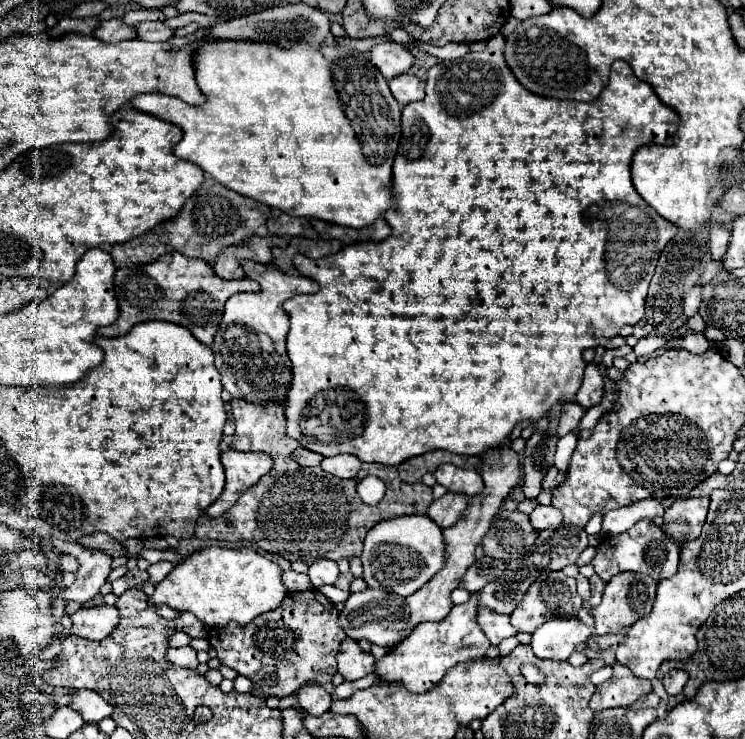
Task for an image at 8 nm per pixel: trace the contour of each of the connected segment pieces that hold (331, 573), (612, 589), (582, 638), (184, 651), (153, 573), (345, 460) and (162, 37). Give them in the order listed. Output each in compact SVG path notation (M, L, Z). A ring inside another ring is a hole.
M319 560L309 566L307 576L311 578L311 584L315 588L323 584L335 584L335 580L339 578L339 566L337 562L331 562L331 560Z
M619 572L605 584L603 600L601 604L593 610L595 618L595 634L617 634L625 628L629 628L635 620L645 618L651 612L653 600L655 600L655 586L657 582L651 576L639 574L639 572Z
M551 618L535 630L531 648L539 658L567 660L571 652L579 644L587 642L591 634L593 634L593 628L589 628L585 622L577 618L569 618L569 620Z
M185 646L185 648L167 648L167 660L175 666L183 666L183 668L189 668L189 670L195 670L197 668L197 654L191 646Z
M157 562L157 564L151 564L149 566L149 584L159 584L169 572L173 570L173 564L171 562Z
M339 454L339 456L331 456L331 458L323 458L321 468L337 478L355 478L357 472L361 470L363 462L357 456L351 454Z
M139 22L135 26L135 34L141 40L149 42L167 42L173 36L173 28L165 26L163 22Z

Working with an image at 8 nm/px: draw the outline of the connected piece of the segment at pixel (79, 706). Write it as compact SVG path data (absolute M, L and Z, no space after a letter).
M77 690L69 706L75 708L85 718L85 722L99 722L113 714L111 704L107 704L107 700L103 700L99 692L93 690Z

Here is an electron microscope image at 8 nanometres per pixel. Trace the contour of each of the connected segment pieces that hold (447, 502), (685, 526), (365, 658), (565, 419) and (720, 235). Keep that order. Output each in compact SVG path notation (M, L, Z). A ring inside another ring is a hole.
M447 492L443 498L435 500L429 506L427 516L431 516L441 528L449 528L457 520L463 518L463 514L469 508L469 502L471 502L471 496L467 496L467 494L459 494L459 492L451 494L451 492Z
M685 498L671 504L663 516L665 524L661 526L667 536L673 536L675 542L683 544L695 540L701 534L705 516L709 510L709 498Z
M351 638L343 640L337 654L337 662L339 662L339 674L345 680L359 680L369 672L373 672L375 666L375 658L371 654L365 654L361 646Z
M577 402L565 404L565 406L561 408L561 418L559 418L557 436L561 438L561 436L565 436L565 434L573 432L573 430L579 426L579 422L581 422L583 414L585 414L585 408L583 408L583 406L579 406Z
M713 228L711 238L709 238L709 248L711 248L711 256L715 260L721 260L729 248L729 230Z

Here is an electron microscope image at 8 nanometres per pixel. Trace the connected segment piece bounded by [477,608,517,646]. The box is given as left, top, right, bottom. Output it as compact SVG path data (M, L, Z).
M479 608L477 620L479 620L481 628L485 630L485 634L487 634L487 638L491 640L493 646L497 646L501 640L517 634L517 630L509 624L507 614L495 614L495 612L487 610L487 608Z

